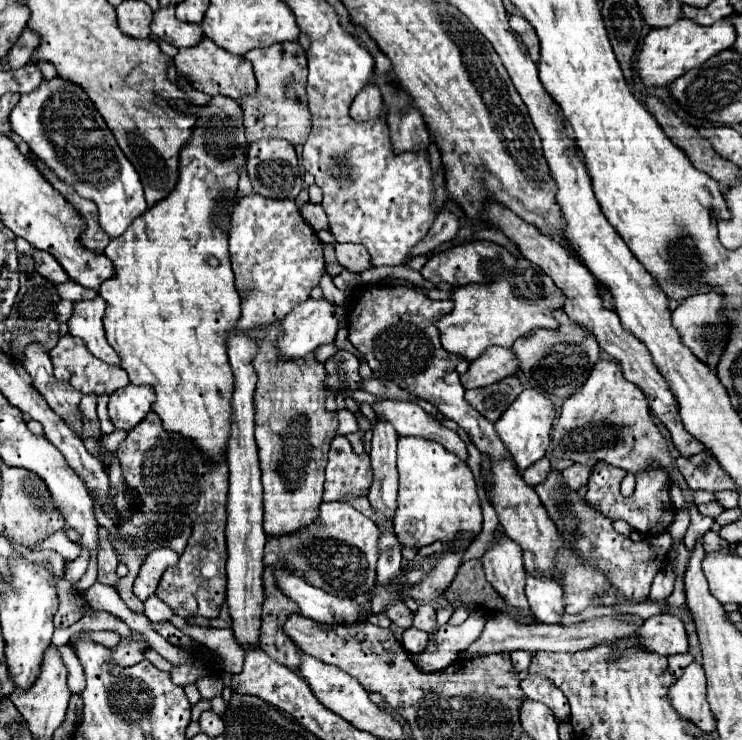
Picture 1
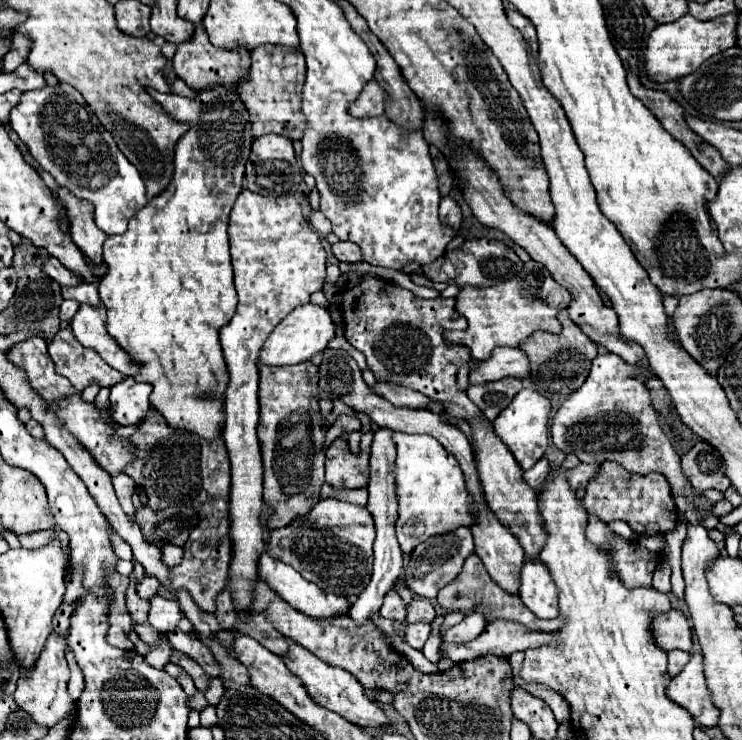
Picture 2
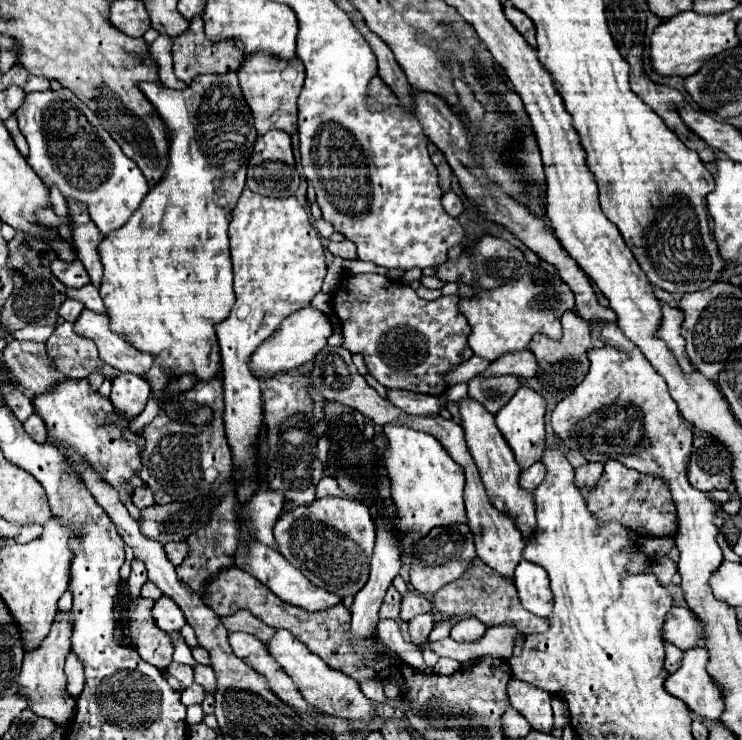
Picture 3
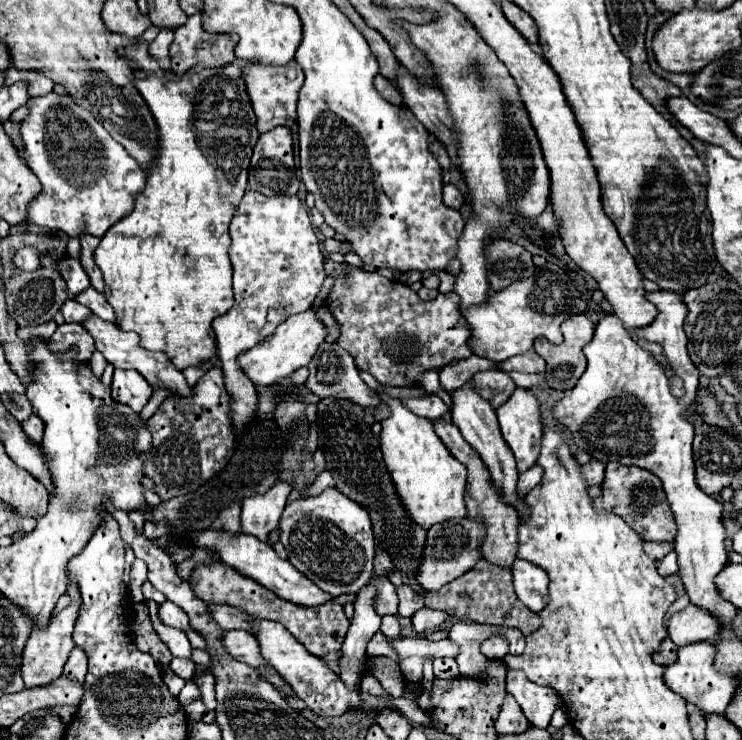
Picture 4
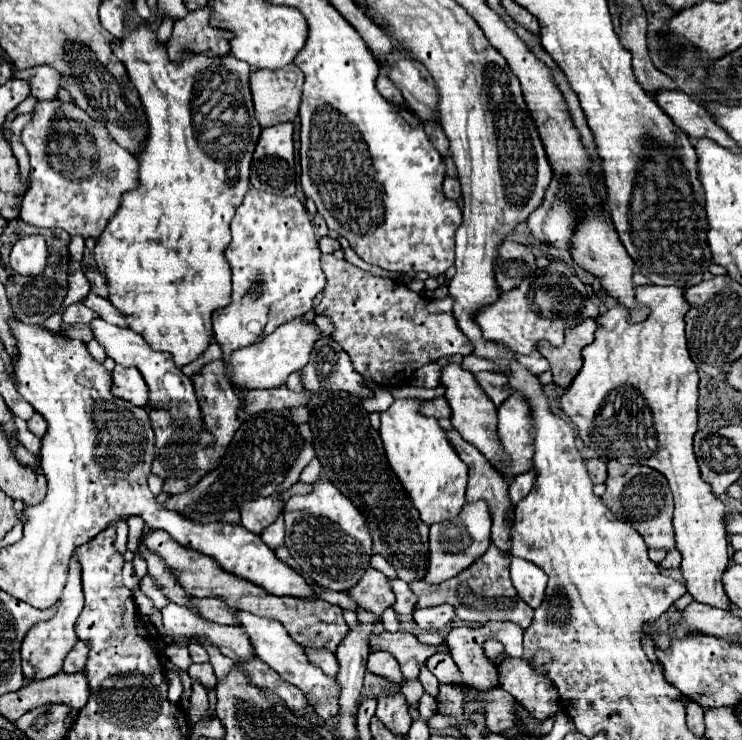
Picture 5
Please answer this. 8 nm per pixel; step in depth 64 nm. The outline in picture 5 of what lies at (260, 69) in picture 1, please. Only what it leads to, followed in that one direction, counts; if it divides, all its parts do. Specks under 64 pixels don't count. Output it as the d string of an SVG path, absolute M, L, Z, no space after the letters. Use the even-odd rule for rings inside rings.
M294 64L280 70L254 70L250 74L254 110L262 128L296 118L302 100L302 84L304 76Z

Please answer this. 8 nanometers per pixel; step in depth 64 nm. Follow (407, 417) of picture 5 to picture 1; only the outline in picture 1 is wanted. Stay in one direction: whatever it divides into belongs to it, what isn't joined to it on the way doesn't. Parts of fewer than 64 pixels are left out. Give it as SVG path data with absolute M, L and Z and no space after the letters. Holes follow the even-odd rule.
M400 436L398 438L398 474L400 474L400 492L398 492L398 510L394 516L396 538L402 546L426 546L436 540L452 542L456 532L466 532L474 538L482 530L482 510L476 494L476 482L470 468L452 452L444 450L438 442L418 438L418 436Z

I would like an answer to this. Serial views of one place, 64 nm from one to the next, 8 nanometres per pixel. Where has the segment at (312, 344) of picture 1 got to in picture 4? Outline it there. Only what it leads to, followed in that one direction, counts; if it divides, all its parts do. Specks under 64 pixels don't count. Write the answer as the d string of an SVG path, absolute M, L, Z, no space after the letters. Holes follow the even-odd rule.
M314 310L290 316L276 328L276 332L272 336L268 336L266 340L258 342L254 348L240 354L238 364L240 364L242 372L252 380L252 384L256 384L258 388L270 388L270 386L278 384L280 380L288 378L294 370L306 366L310 362L310 358L314 356L314 352L318 350L320 342L324 342L326 334L328 332L326 332L324 324L316 318Z

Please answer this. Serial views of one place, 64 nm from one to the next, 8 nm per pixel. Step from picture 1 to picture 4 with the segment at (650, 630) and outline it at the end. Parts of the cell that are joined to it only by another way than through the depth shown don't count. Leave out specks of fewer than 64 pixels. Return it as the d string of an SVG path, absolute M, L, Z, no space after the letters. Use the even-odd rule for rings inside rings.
M688 604L684 610L676 612L668 622L668 636L676 646L692 642L716 642L720 640L722 624L718 616L708 610L702 610L696 604Z

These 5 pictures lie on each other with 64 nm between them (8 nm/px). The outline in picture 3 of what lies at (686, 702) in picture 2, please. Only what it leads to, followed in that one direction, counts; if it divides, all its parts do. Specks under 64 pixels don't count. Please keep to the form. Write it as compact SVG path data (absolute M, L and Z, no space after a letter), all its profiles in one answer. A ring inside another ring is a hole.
M704 646L684 650L682 666L676 672L668 674L664 686L672 696L680 698L702 718L718 720L724 712L722 688L706 672L706 666L708 650Z

